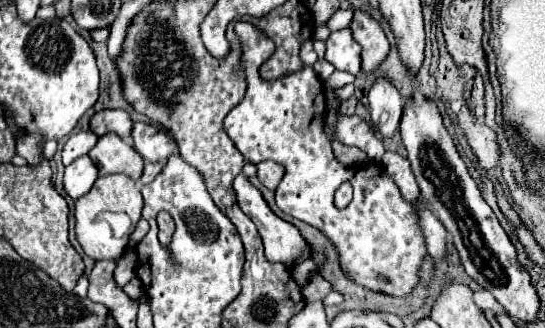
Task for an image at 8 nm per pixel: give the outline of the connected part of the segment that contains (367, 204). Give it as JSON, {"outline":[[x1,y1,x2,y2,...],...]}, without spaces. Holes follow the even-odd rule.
{"outline":[[237,24,235,34,243,48,239,68,247,80,247,92,245,92,243,100,237,106,233,106,233,110,225,116,225,122,223,122,225,132,235,142,235,148,245,156,245,160,251,160,251,162,275,160,285,166,287,172,281,180,279,188,275,190,277,204,285,206,283,210,289,210,291,216,297,216,299,220,319,228,325,236,329,236,331,242,337,244,341,266,351,280,355,280,357,284,363,284,375,292,405,296,417,284,417,270,427,252,423,234,417,226,417,214,415,214,413,206,401,198,399,188,387,176,383,166,371,166,371,162,365,162,359,168,347,168,335,160,335,156,331,152,331,142,323,132,325,110,327,110,325,86,317,78,313,68,305,66,305,70,287,74,285,78,279,78,279,80,263,80,259,76,259,66,273,54,275,44,253,24],[345,180,349,180,353,184,353,200,347,208,339,210,333,204,333,194]]}

